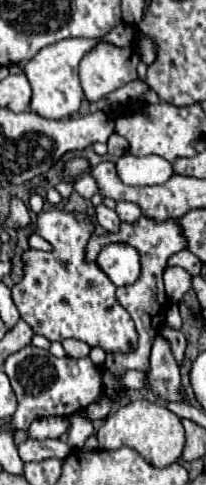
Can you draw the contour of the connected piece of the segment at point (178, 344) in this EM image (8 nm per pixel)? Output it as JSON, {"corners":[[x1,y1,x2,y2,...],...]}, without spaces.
{"corners":[[167,326,161,328,161,332,165,334,165,338,171,342,171,350,173,350,173,356,177,360,177,364,181,366,183,364,183,358,185,358,185,348,187,348,187,340,183,336,183,332,179,330,169,330]]}

